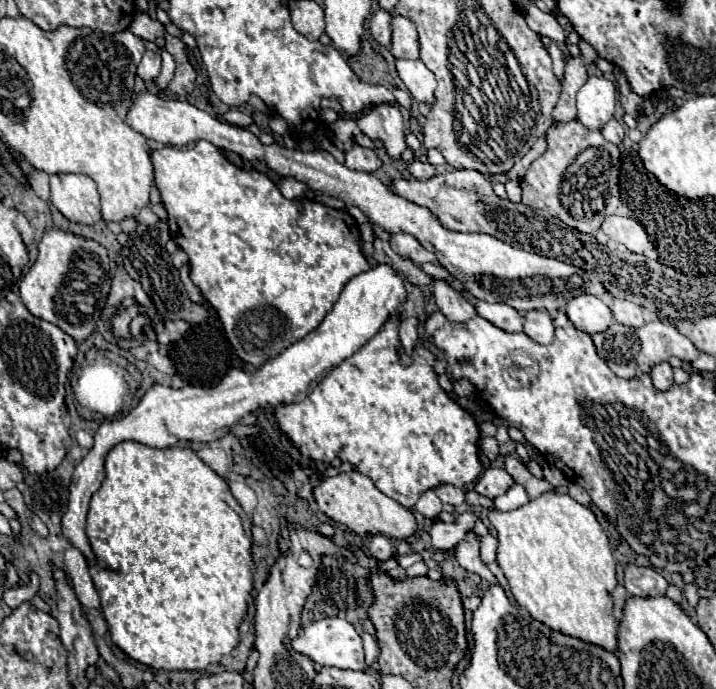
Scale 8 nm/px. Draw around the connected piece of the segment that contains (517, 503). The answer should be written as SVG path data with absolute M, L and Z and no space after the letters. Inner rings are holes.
M514 484L504 496L494 498L492 502L494 502L494 510L498 510L498 512L510 512L510 510L516 510L516 508L528 504L530 498L528 498L528 492L526 492L524 486Z

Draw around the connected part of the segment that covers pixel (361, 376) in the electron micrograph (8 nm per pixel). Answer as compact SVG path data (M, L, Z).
M396 316L396 319L390 319L385 322L381 330L372 337L365 345L362 351L356 352L354 356L342 361L336 366L329 374L312 390L312 396L306 396L302 402L296 402L296 404L280 404L280 408L276 408L274 416L276 416L276 424L280 428L280 432L302 452L302 456L314 460L314 462L322 462L322 464L330 464L334 458L340 458L342 462L348 462L354 466L354 470L370 476L376 484L376 488L380 492L384 492L386 496L394 498L396 502L400 502L402 506L406 508L412 508L414 502L418 500L418 496L426 490L434 490L442 484L452 484L452 486L458 486L458 488L464 488L468 484L472 484L474 480L478 480L478 476L482 474L482 464L478 460L478 440L480 440L480 430L478 430L478 424L476 420L470 416L470 412L466 412L458 402L454 402L438 384L438 374L434 372L434 362L436 362L436 356L424 346L424 344L416 344L414 350L412 350L412 364L410 366L404 366L400 362L400 354L398 354L398 348L402 348L402 342L400 342L400 318Z

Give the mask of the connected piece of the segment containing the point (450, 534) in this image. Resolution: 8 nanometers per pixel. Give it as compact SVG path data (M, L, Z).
M472 512L456 514L456 520L450 524L436 522L430 530L432 548L434 550L446 550L446 548L456 546L464 538L464 534L474 528L474 522L476 522L476 516Z

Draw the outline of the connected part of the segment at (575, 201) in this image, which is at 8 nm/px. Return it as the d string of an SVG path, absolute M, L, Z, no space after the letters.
M578 120L552 124L546 132L548 150L536 158L522 178L522 204L546 210L570 228L592 234L620 204L618 162L620 150L604 140L598 130L586 130Z

